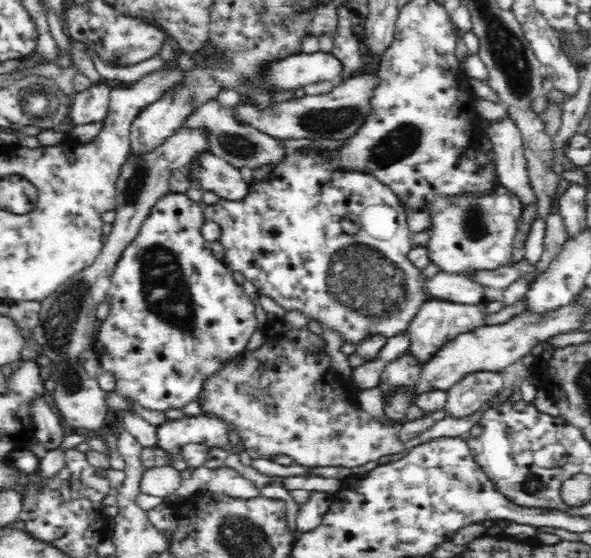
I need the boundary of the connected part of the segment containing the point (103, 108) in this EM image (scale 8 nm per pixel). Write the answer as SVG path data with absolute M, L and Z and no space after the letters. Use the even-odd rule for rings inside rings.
M103 82L77 92L72 102L72 110L68 114L72 126L103 121L108 114L110 90L111 85Z

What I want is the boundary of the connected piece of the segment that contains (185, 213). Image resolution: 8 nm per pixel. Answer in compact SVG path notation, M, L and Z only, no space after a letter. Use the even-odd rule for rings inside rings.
M166 194L160 198L149 215L142 222L138 236L129 242L128 246L121 252L120 258L117 260L114 272L112 273L111 286L106 302L108 302L108 315L99 324L99 330L95 337L94 352L99 358L100 367L104 372L110 372L115 381L116 392L122 397L132 397L138 400L140 405L145 409L166 412L170 408L179 409L181 406L192 402L196 399L201 391L201 386L207 376L216 372L222 363L233 359L241 354L246 347L248 339L252 336L257 328L255 317L255 306L250 300L250 296L244 292L244 288L234 280L232 269L224 264L223 260L216 258L210 249L208 243L202 236L201 229L206 216L199 202L190 200L186 194Z

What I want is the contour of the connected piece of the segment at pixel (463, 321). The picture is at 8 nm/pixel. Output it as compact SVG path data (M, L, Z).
M428 300L420 306L420 310L411 318L411 323L405 328L409 336L407 354L417 358L417 364L424 366L435 352L438 352L455 336L485 324L484 309L479 305L457 305L442 300Z

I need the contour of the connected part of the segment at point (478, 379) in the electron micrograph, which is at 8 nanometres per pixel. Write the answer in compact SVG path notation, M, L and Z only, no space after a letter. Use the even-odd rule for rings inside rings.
M472 371L447 390L446 416L462 419L494 402L504 390L498 371Z

